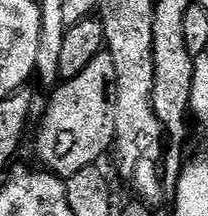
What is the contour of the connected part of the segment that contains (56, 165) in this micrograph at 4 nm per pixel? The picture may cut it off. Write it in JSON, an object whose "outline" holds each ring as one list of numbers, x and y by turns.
{"outline":[[103,50,95,54,89,63,75,78,58,83,52,89,53,97,45,108,45,117,41,120,41,129,37,132,37,156,44,167,53,175,67,178,71,174,79,174,79,170,94,167,105,156,105,151,114,147,116,138,116,74,114,59]]}

